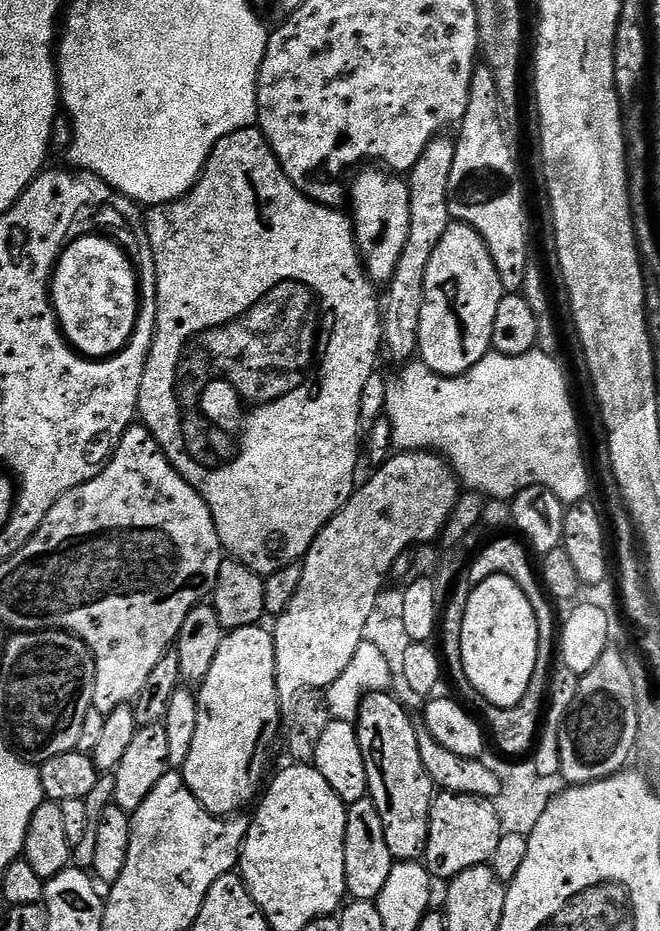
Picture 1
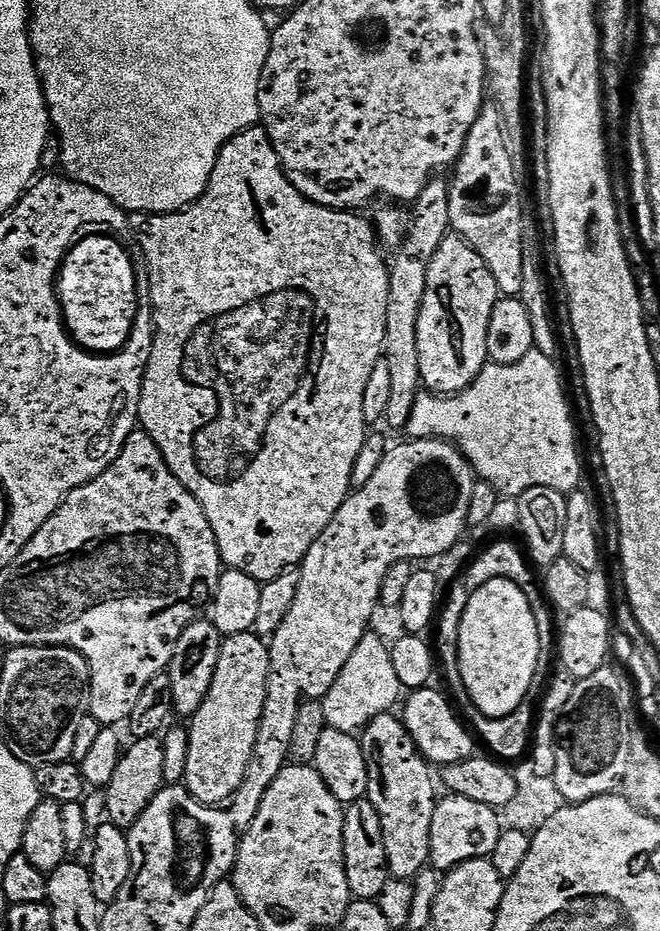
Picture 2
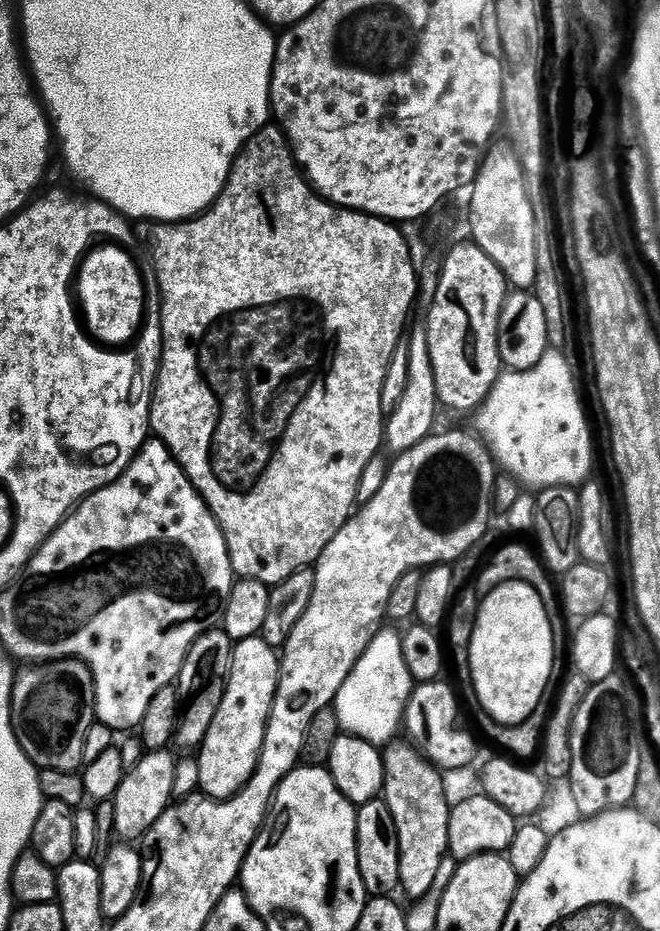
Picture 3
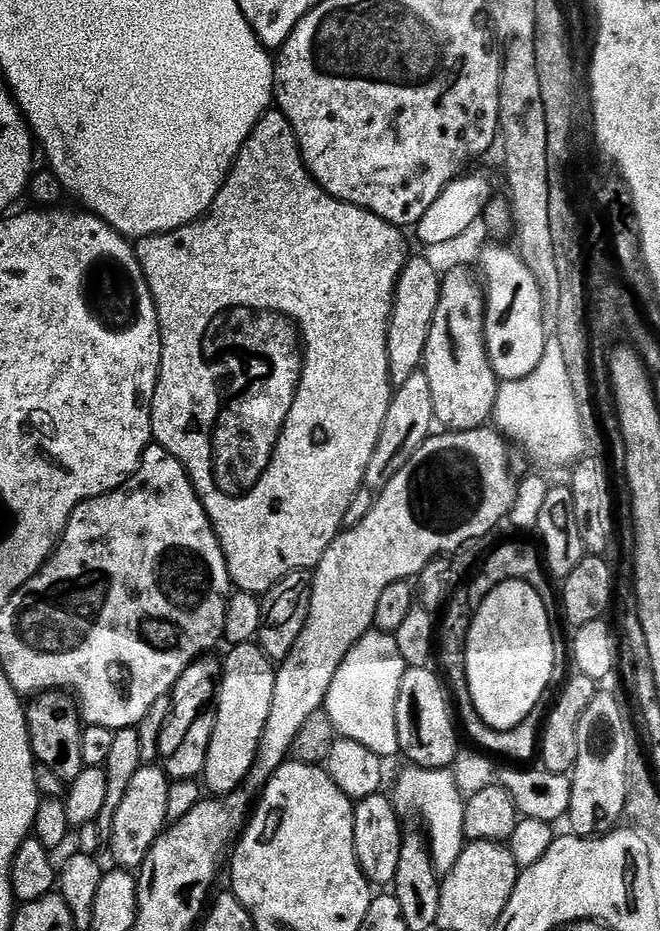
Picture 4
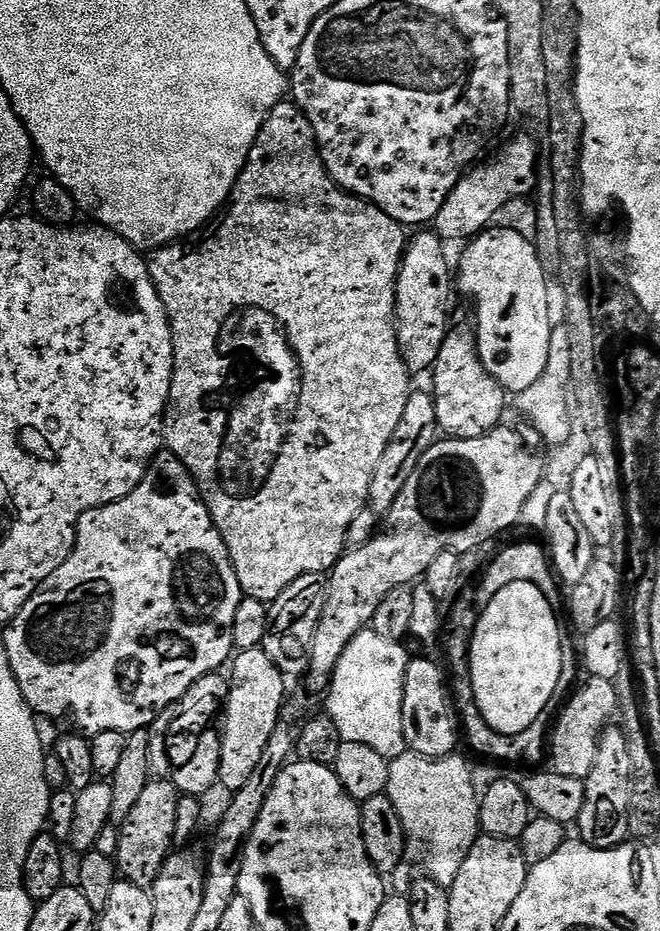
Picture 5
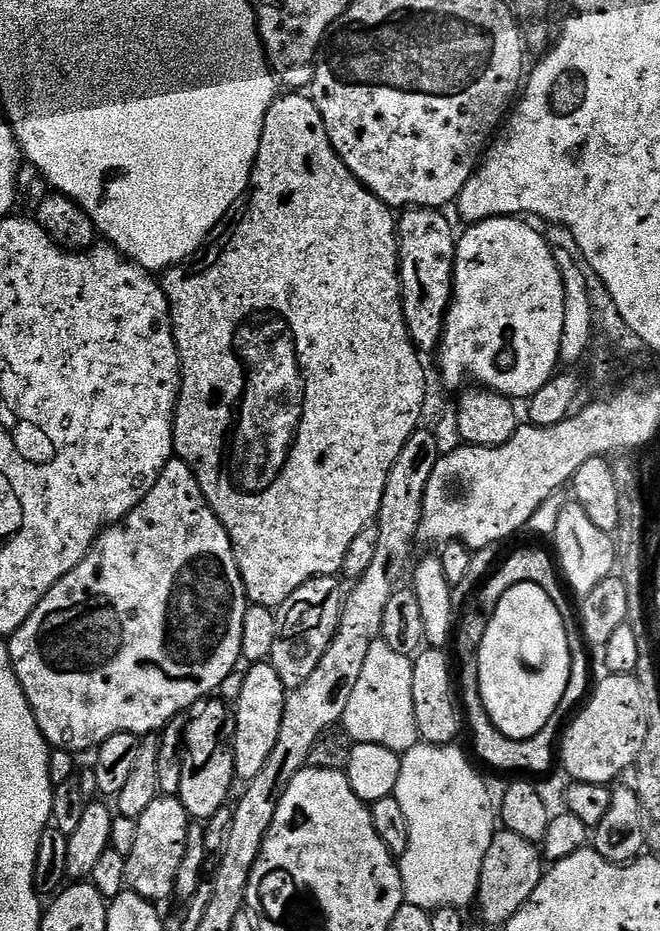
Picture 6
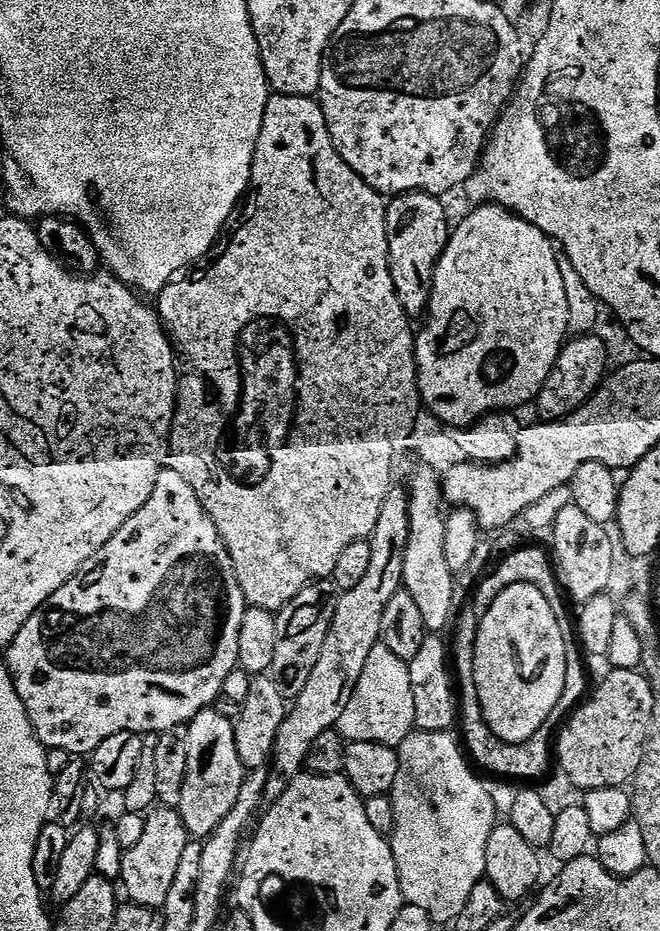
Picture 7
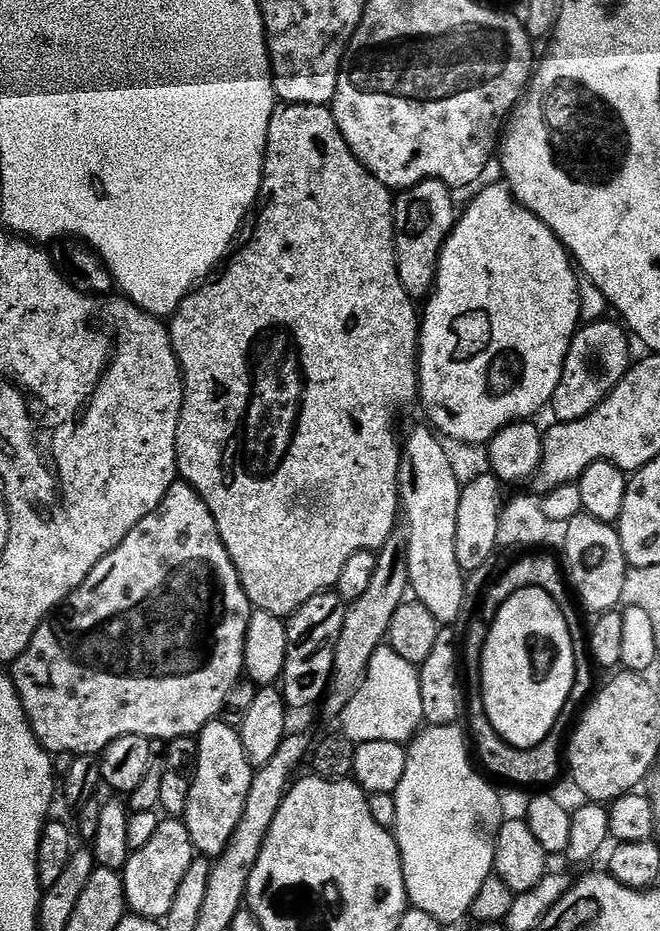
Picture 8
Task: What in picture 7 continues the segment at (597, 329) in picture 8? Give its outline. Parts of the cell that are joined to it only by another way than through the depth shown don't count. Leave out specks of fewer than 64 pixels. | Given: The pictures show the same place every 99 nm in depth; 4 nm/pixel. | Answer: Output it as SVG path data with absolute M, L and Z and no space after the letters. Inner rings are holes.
M580 334L575 338L565 343L556 365L552 367L552 373L544 383L544 388L534 401L535 407L540 407L540 412L544 415L541 417L545 421L566 420L575 414L587 400L600 391L609 375L608 348L600 334Z

